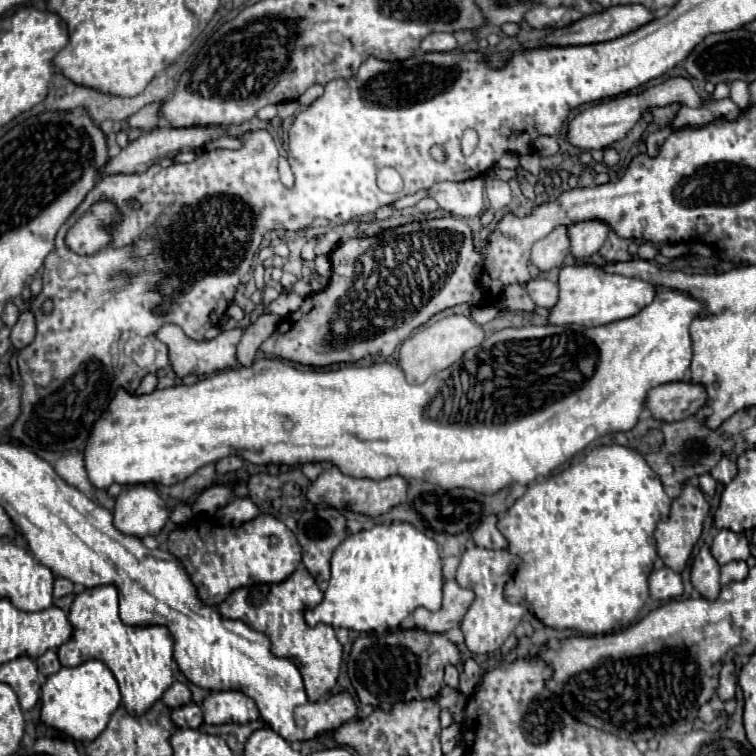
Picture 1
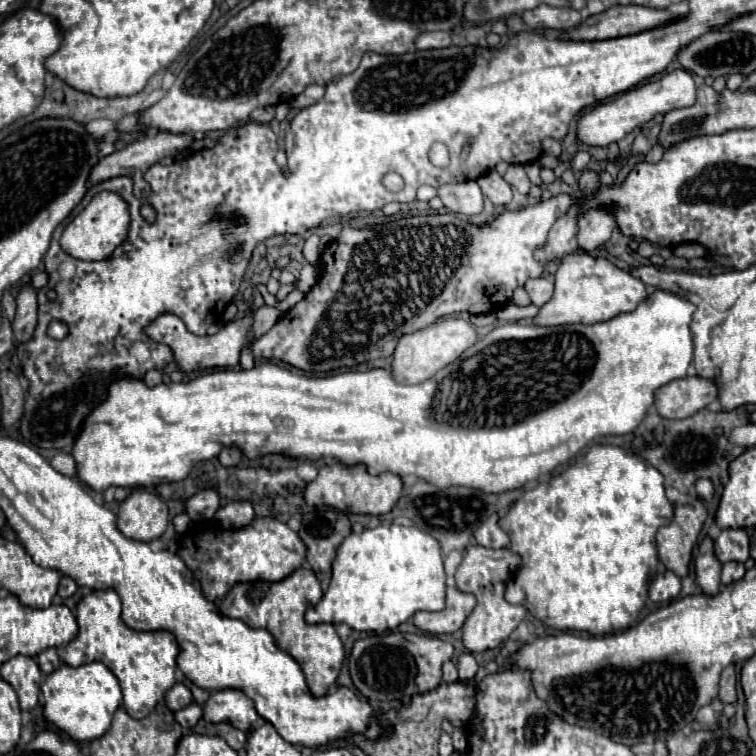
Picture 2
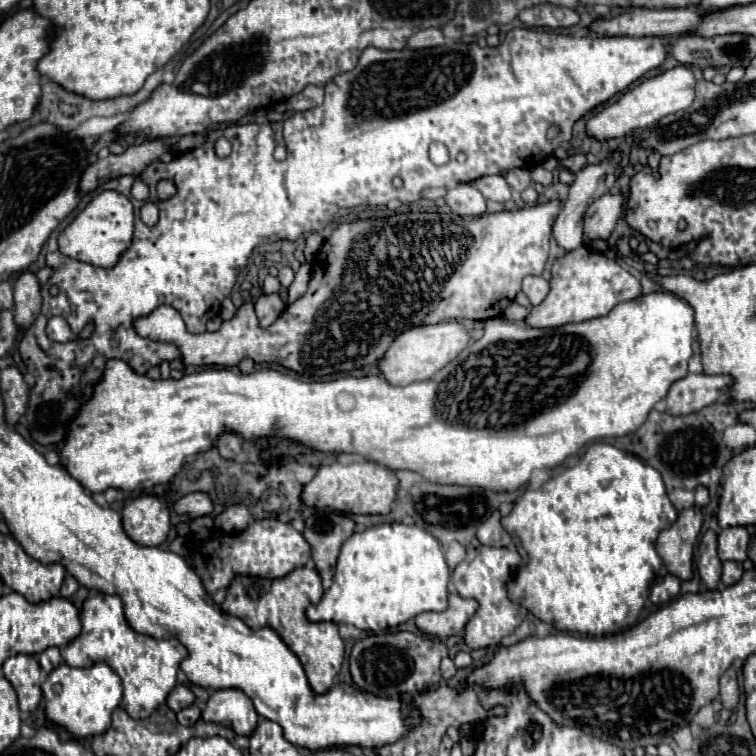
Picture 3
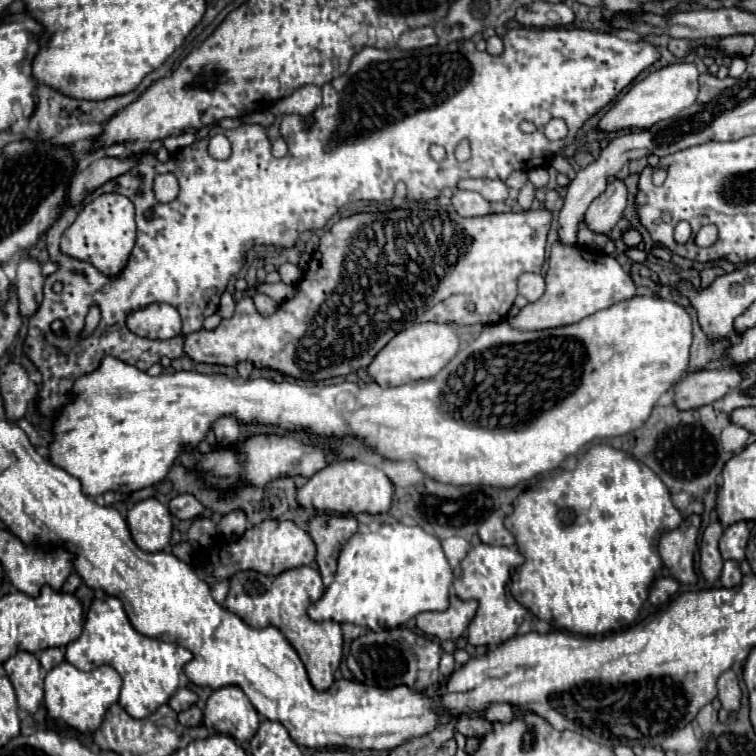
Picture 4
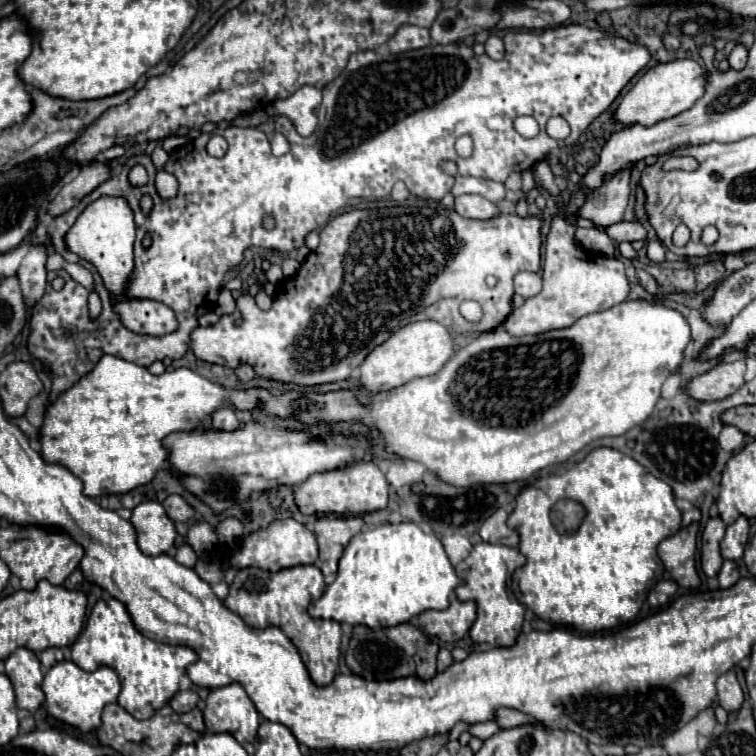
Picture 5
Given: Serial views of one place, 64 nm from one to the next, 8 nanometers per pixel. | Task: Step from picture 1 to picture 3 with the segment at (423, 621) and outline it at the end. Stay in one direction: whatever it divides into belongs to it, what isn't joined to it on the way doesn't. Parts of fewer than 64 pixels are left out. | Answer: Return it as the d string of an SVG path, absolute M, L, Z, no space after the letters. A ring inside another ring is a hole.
M450 594L448 608L444 612L424 612L416 616L416 626L430 636L438 638L448 638L456 636L458 632L464 630L466 622L472 618L476 612L478 604L476 600L462 598L458 594Z

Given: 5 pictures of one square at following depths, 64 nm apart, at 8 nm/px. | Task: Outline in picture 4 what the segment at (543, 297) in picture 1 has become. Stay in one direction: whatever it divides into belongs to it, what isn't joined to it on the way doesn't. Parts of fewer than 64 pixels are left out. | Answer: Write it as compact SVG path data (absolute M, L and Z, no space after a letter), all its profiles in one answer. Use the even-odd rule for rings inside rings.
M522 274L518 278L518 294L522 294L528 302L538 300L544 294L544 278L540 274Z

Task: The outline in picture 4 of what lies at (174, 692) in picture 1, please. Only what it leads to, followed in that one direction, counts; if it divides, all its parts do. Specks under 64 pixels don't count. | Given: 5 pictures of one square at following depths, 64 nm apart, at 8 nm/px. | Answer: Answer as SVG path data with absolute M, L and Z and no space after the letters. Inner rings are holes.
M178 688L176 694L168 700L168 704L172 706L172 710L184 712L184 710L188 710L190 706L194 706L196 700L198 700L198 696L196 696L192 690L188 690L188 688Z

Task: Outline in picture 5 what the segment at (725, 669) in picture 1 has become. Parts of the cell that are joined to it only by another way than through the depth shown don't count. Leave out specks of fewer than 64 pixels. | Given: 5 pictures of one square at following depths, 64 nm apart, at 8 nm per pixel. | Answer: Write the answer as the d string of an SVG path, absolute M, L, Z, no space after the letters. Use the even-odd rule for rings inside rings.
M730 670L726 674L722 674L716 682L716 688L718 688L718 700L720 700L720 706L726 710L726 712L734 712L742 706L742 700L744 700L744 694L742 694L742 688L736 680L736 674Z

